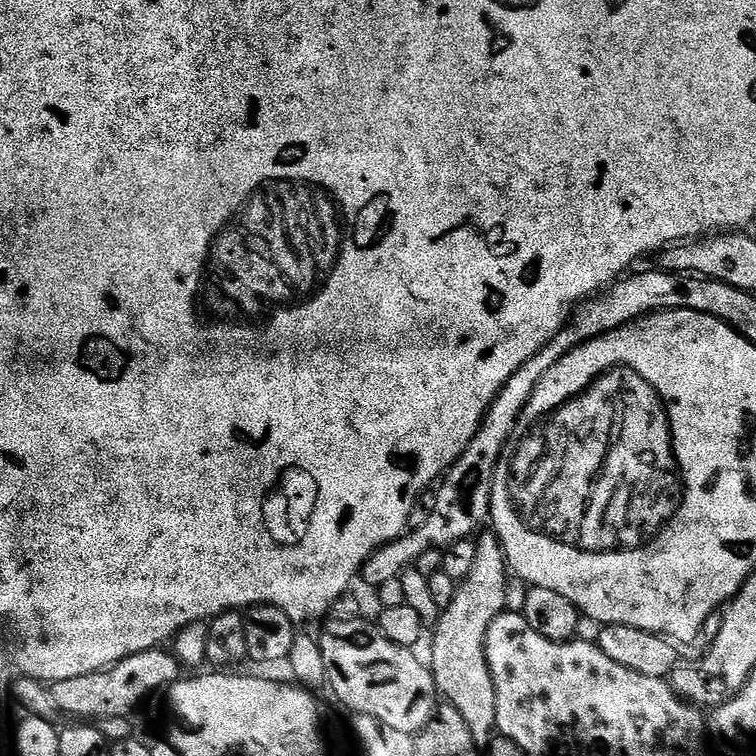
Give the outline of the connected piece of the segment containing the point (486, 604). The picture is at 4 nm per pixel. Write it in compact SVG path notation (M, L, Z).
M481 531L474 543L474 570L466 579L459 581L454 602L441 611L434 625L436 633L432 636L430 667L437 693L443 699L445 696L450 707L462 714L477 746L484 746L497 731L494 678L486 658L486 634L490 630L490 622L505 612L510 572L508 561L504 559L504 547L495 531Z

